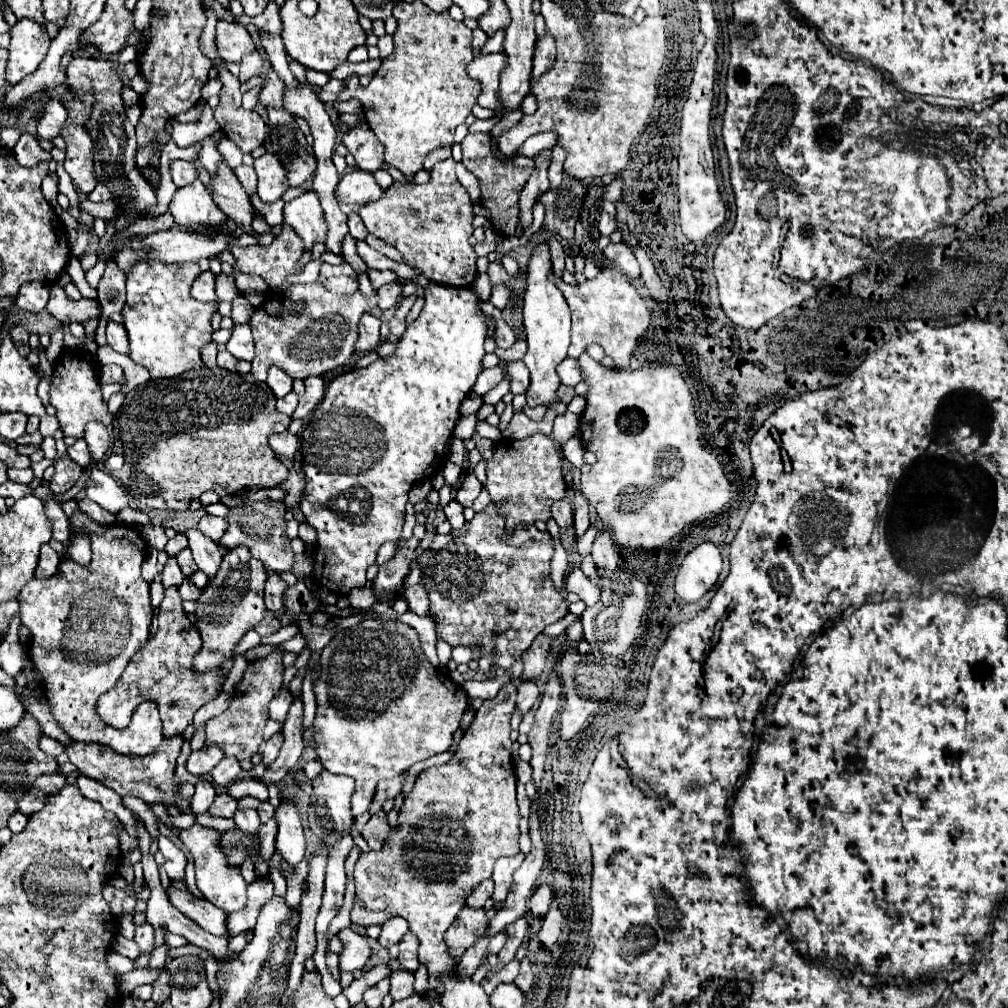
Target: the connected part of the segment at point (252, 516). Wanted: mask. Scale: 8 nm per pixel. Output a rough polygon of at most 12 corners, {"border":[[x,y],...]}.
{"border":[[244,502],[226,514],[224,550],[246,546],[268,572],[294,564],[286,504]]}

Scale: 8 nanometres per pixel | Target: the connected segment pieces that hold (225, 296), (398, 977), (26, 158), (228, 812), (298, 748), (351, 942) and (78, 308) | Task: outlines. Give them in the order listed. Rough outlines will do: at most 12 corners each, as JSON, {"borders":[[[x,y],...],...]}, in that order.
{"borders":[[[216,274],[216,294],[232,302],[238,288],[230,274]],[[396,970],[390,996],[404,1000],[414,994],[414,974]],[[22,134],[12,154],[26,168],[52,160],[38,140]],[[218,794],[208,812],[212,816],[232,818],[236,800]],[[296,698],[284,722],[284,746],[258,780],[280,784],[300,760],[302,710]],[[346,928],[340,970],[362,970],[372,954],[364,936]],[[50,288],[46,310],[60,322],[100,316],[96,300],[72,302],[64,288]]]}

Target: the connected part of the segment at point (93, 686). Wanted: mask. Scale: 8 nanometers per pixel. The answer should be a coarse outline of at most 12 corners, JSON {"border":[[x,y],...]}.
{"border":[[84,520],[92,560],[18,594],[30,660],[72,740],[146,756],[156,704],[126,728],[100,694],[146,644],[146,542]]}

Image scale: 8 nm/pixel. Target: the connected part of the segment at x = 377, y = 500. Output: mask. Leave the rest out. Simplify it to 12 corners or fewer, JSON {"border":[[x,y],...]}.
{"border":[[430,282],[390,358],[302,432],[314,578],[366,586],[486,354],[472,288]]}

